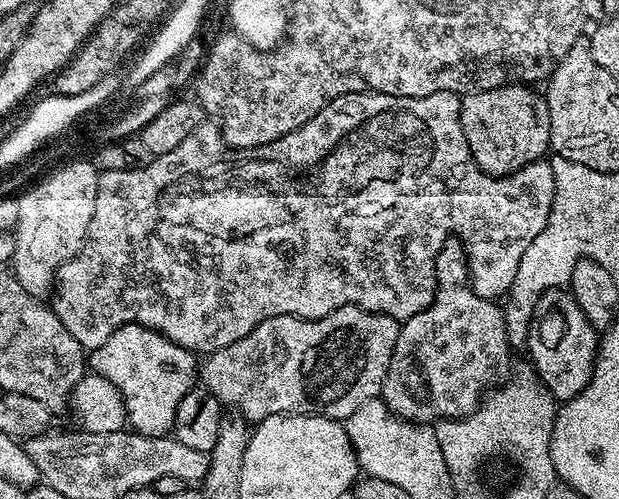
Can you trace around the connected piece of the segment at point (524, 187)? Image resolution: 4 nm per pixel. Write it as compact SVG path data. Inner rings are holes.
M350 92L329 102L318 114L309 118L311 123L309 130L317 130L313 126L319 124L321 120L327 120L327 118L333 118L333 114L345 112L345 106L355 106L355 108L351 108L353 112L347 108L347 114L353 114L361 122L357 122L353 128L349 126L349 136L347 136L349 140L347 140L347 144L341 142L337 151L341 148L345 150L345 146L355 148L357 158L353 160L351 152L349 152L347 170L334 170L331 174L332 184L327 184L310 195L312 201L321 202L323 206L319 206L319 204L315 208L311 208L309 204L293 206L289 216L285 216L285 206L281 208L279 214L273 214L269 208L271 204L267 204L267 208L263 208L263 202L259 202L259 214L255 214L255 218L237 216L235 224L239 224L239 226L215 226L215 232L205 230L205 226L199 226L197 220L195 220L195 228L191 228L191 220L169 220L163 214L163 204L165 204L163 198L171 188L177 188L177 185L185 181L186 170L191 170L191 168L187 168L186 164L188 148L197 145L200 141L198 135L185 138L185 142L181 142L181 146L177 146L177 150L169 150L169 154L154 157L154 160L143 169L123 169L102 173L97 186L93 218L89 222L89 230L83 240L81 250L75 255L75 259L69 260L59 267L59 274L55 277L53 310L57 314L61 326L65 326L65 330L69 330L69 334L73 334L73 338L77 338L77 342L85 350L101 346L107 341L109 334L116 332L122 324L140 324L155 332L160 332L165 338L169 338L177 346L186 348L189 352L210 354L229 346L229 342L237 342L245 334L253 331L258 324L265 322L265 318L274 316L299 316L303 320L316 320L341 306L352 304L370 312L380 312L386 316L392 316L394 320L402 322L413 318L413 314L421 314L421 310L425 310L435 301L437 291L435 259L448 238L454 238L463 243L463 250L467 253L467 271L472 290L486 300L498 301L499 296L506 297L511 291L511 283L517 274L517 262L521 262L521 254L525 254L529 242L533 242L533 238L537 238L537 234L541 234L541 230L545 230L545 222L549 222L549 210L553 206L553 194L555 193L553 170L550 163L546 159L534 160L531 164L518 168L515 172L510 172L508 176L492 176L489 172L482 172L478 162L471 156L471 148L467 145L465 130L461 130L461 100L454 92L438 92L417 98L390 96L384 92ZM385 114L399 114L399 152L397 150L391 152L391 148L379 148L367 132L367 126L371 124L373 118L379 118Z

